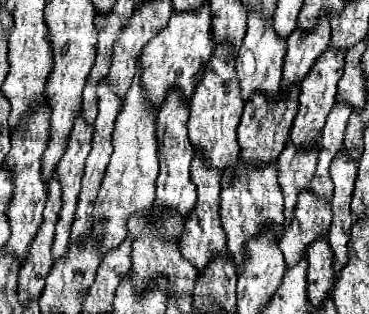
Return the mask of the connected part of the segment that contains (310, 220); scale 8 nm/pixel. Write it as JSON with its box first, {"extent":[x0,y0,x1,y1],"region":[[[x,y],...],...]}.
{"extent":[278,190,332,268],"region":[[[304,190],[298,196],[294,222],[284,226],[284,234],[278,242],[278,248],[282,250],[288,268],[296,266],[298,258],[302,258],[306,248],[314,240],[324,238],[328,234],[330,222],[332,222],[330,202],[324,202],[310,190]]]}

